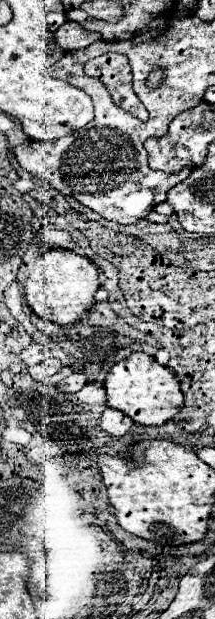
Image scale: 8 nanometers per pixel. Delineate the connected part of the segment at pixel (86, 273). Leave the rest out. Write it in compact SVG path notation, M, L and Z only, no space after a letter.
M49 249L31 265L27 279L23 283L23 297L27 305L41 319L53 321L59 325L69 325L79 321L81 315L93 307L95 303L93 295L97 289L99 289L99 273L95 263L71 251Z

